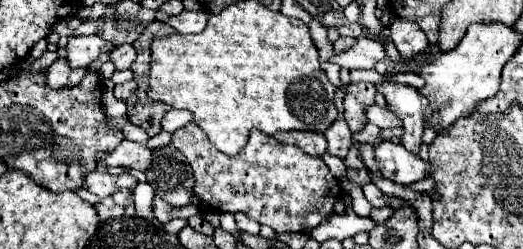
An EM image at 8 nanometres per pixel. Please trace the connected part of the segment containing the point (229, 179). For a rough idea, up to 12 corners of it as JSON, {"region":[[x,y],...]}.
{"region":[[200,126],[172,134],[214,212],[276,232],[332,214],[322,158],[252,130],[236,156]]}

